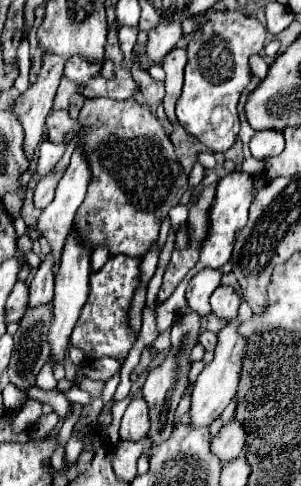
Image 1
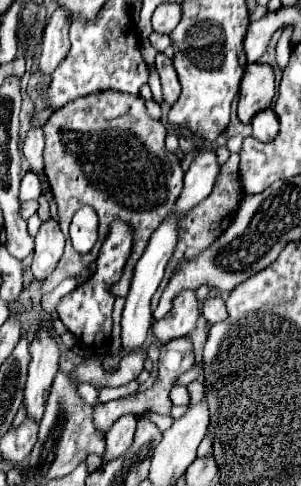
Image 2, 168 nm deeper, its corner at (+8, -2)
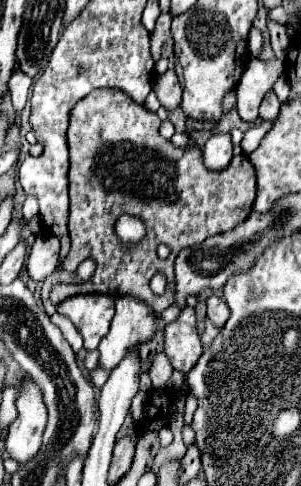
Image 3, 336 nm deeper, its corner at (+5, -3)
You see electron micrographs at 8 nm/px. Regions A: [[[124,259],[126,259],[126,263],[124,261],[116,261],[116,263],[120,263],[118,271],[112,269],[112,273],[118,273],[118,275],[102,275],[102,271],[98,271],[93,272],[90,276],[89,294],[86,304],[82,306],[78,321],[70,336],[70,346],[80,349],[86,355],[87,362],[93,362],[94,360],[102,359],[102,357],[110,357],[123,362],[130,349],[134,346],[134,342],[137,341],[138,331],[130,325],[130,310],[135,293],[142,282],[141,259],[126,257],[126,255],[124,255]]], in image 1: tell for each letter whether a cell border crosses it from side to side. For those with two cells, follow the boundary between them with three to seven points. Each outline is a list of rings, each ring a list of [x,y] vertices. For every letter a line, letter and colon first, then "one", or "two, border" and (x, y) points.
A: one

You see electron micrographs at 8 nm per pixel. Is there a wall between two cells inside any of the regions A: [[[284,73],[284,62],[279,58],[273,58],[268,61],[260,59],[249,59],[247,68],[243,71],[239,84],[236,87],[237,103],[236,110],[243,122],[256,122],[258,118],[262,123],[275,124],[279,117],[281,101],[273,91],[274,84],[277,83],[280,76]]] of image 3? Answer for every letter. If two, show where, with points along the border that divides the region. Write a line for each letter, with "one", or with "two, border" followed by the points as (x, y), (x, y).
A: two, border (271, 91), (261, 100), (257, 110), (258, 117)

